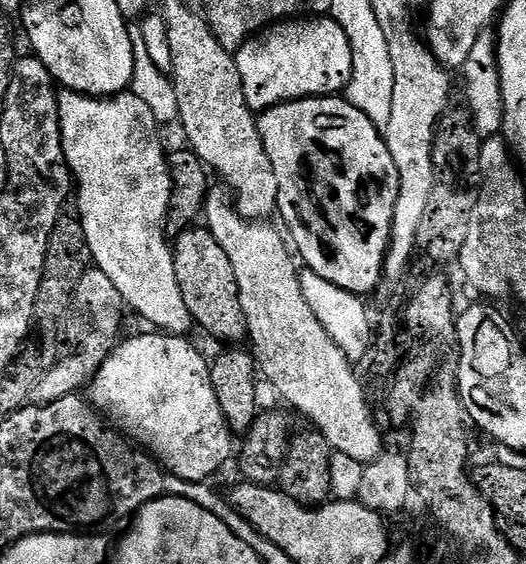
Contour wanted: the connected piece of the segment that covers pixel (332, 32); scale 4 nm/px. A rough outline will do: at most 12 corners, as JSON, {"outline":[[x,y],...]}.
{"outline":[[330,16],[276,22],[234,51],[247,107],[346,91]]}

